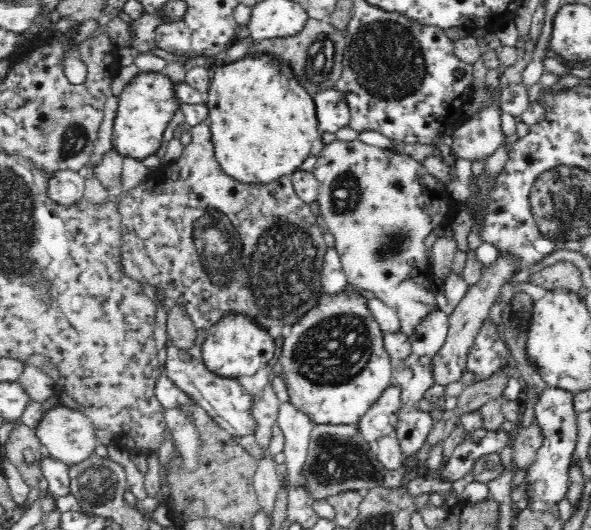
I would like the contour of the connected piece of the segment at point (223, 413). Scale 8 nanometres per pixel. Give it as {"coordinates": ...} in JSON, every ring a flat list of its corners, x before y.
{"coordinates":[[175,346,167,348,167,360,165,363,165,375,168,376,180,388,182,393,190,395,194,403,206,410,213,421,220,425,230,436,246,437,256,436,258,421,254,413,254,394,248,393,246,387,237,380,227,380,225,377,216,376,204,363,194,359,187,350]]}

